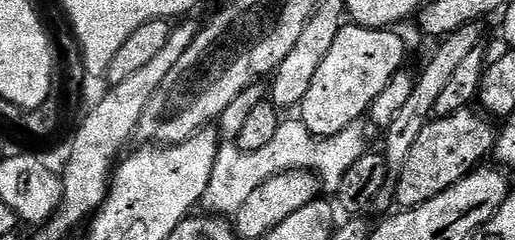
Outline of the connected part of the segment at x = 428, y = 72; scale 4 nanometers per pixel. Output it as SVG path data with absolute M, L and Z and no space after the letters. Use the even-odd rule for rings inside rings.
M480 23L458 27L458 31L454 31L437 44L440 46L437 47L436 54L433 55L428 66L425 67L424 74L419 74L416 77L416 86L414 91L410 91L410 99L406 99L402 111L398 111L398 115L394 115L394 119L383 130L384 146L382 146L382 152L388 164L389 174L395 175L402 171L418 135L422 135L422 127L426 127L428 122L433 120L438 95L442 95L450 75L454 75L454 70L470 56L470 51L474 51L485 40L484 27Z

